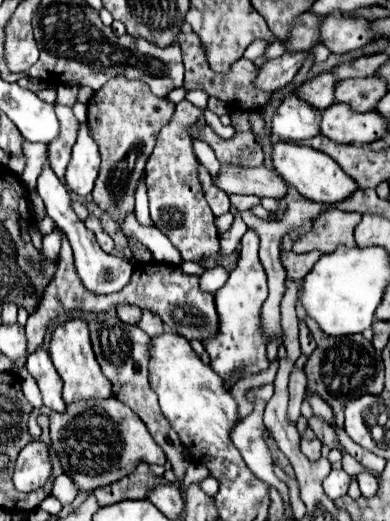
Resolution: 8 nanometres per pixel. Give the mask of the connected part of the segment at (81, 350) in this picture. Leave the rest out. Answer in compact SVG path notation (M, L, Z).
M70 320L54 330L52 342L50 342L50 356L52 356L52 362L58 370L58 374L64 380L64 402L66 404L74 404L76 400L112 396L112 384L102 374L102 370L96 362L96 356L92 352L92 344L90 344L90 332L82 320Z

